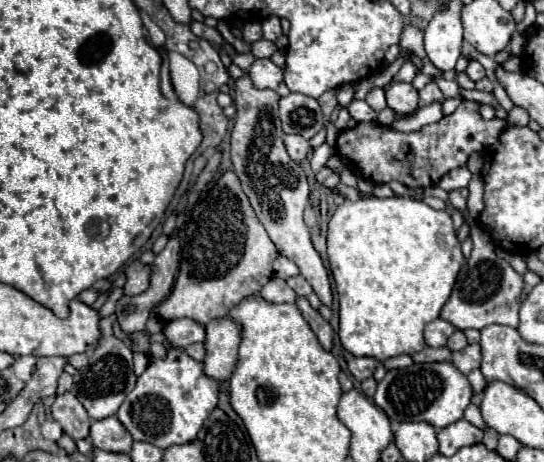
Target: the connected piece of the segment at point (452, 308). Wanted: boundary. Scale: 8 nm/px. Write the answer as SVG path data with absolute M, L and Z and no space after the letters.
M471 228L473 252L465 266L461 268L457 282L453 286L453 294L447 304L441 308L441 318L457 326L457 330L467 328L485 328L489 324L519 324L519 306L523 294L523 276L517 274L511 264L495 254L495 244L481 228Z

